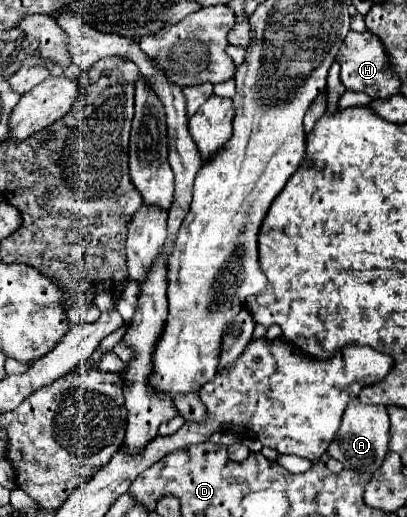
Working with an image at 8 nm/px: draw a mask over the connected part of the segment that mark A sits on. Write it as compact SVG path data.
M352 399L344 411L342 425L338 429L338 435L328 447L330 457L342 461L344 469L352 469L358 473L374 473L382 463L388 449L390 441L390 419L388 411L382 405L364 405L358 403L358 399Z

